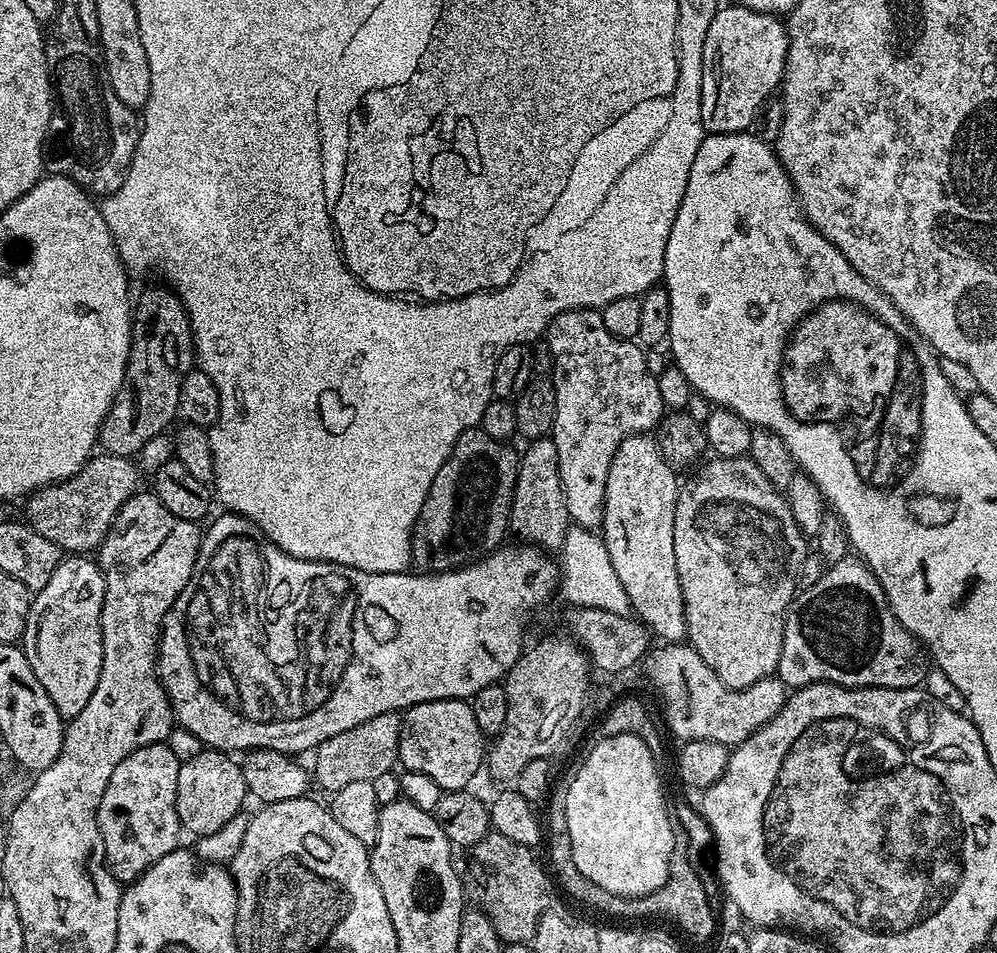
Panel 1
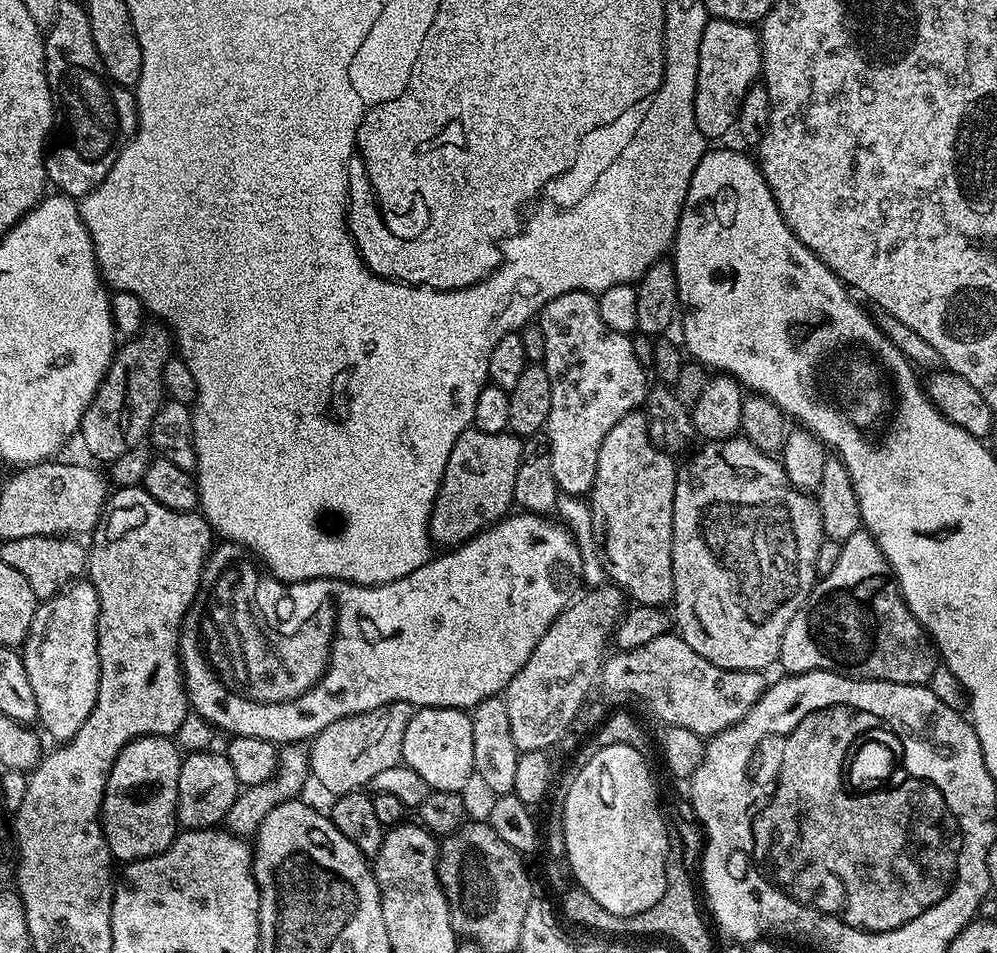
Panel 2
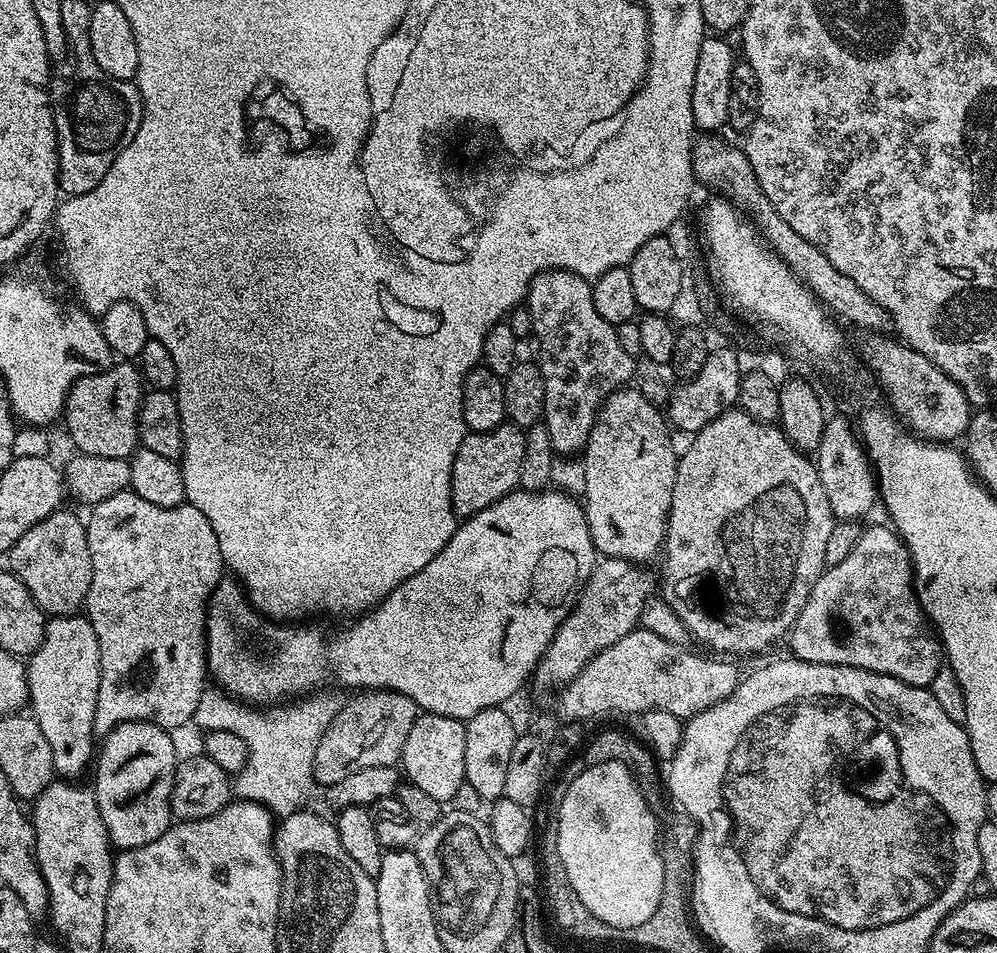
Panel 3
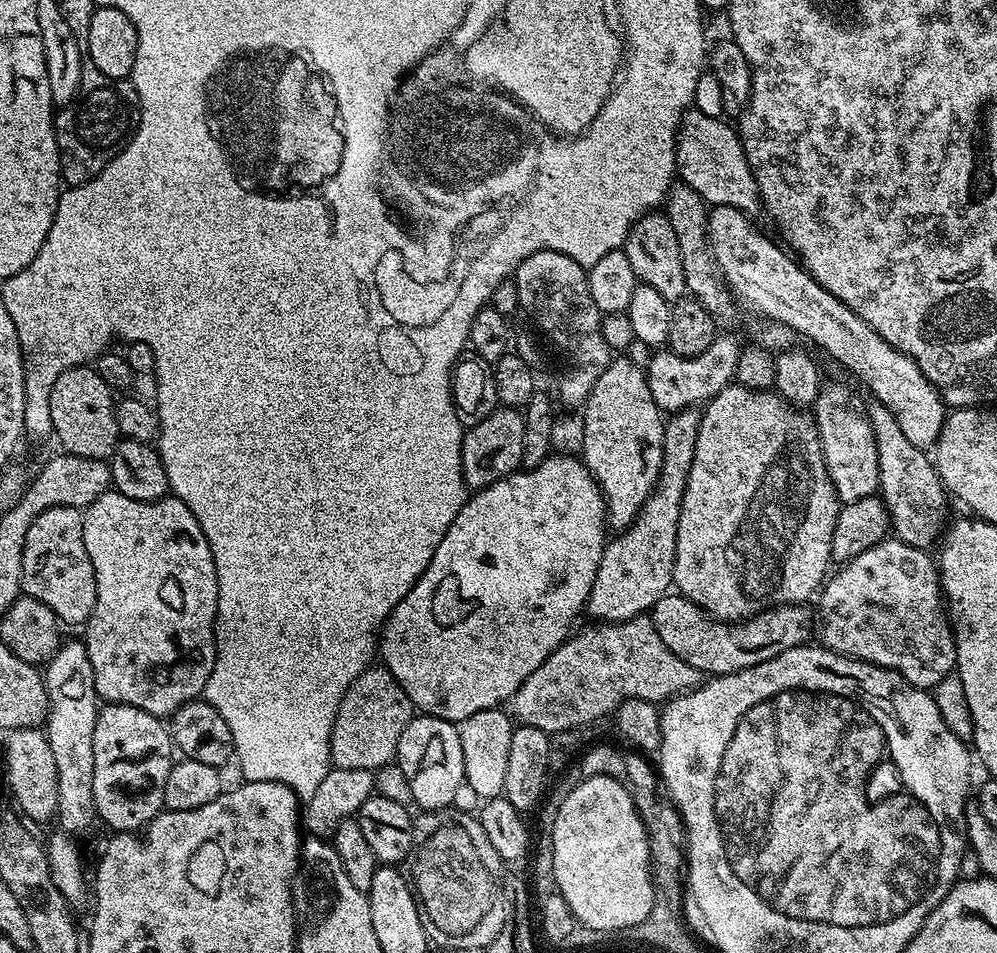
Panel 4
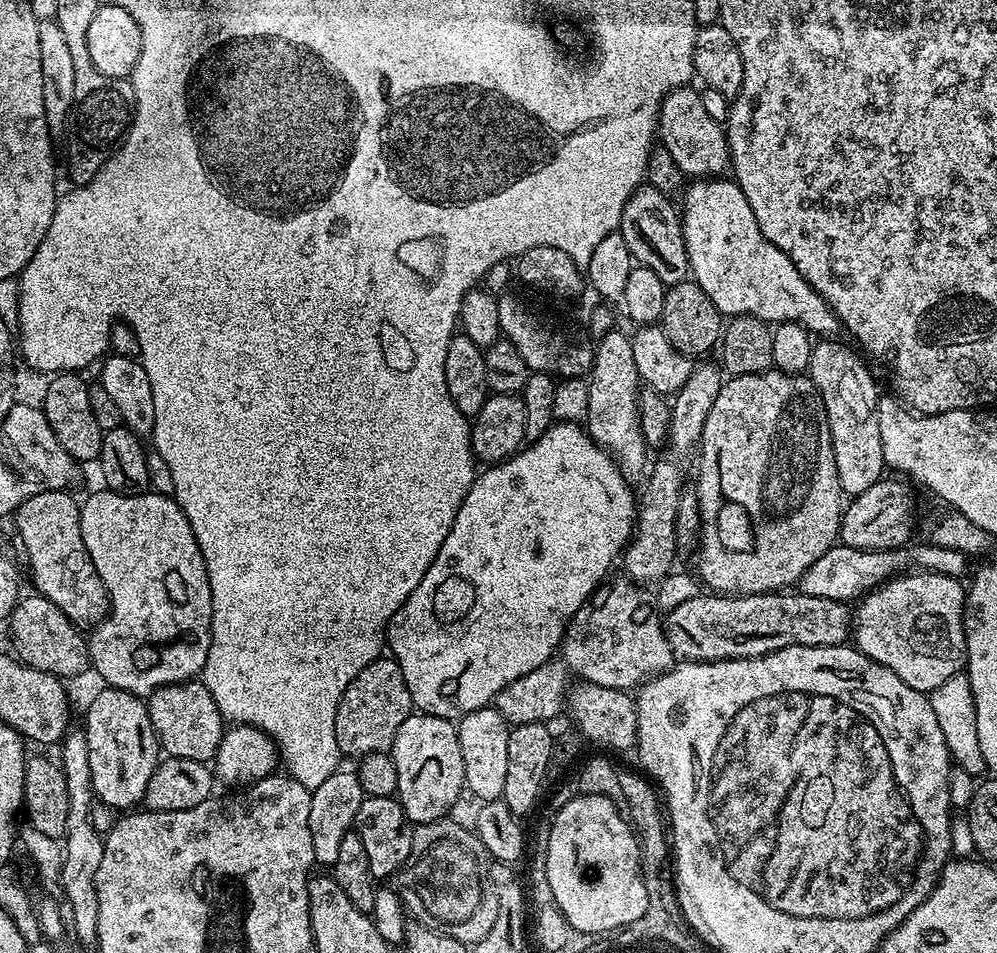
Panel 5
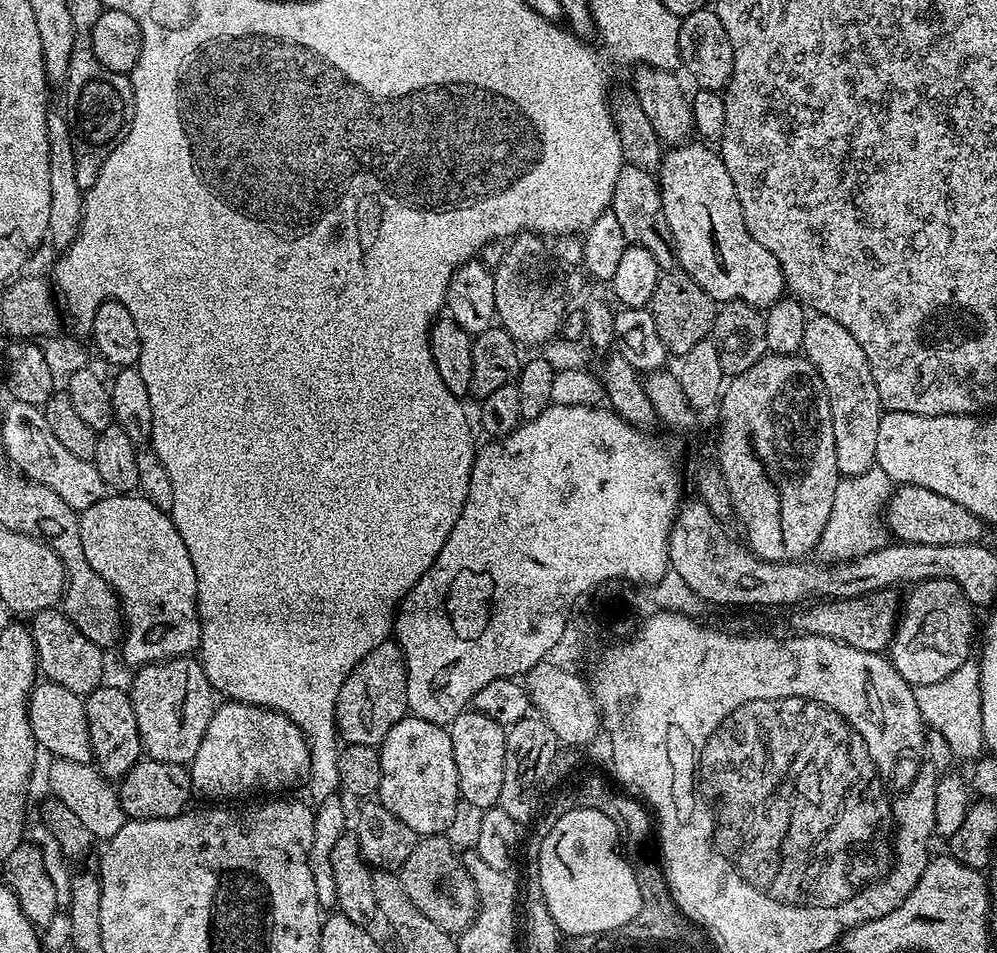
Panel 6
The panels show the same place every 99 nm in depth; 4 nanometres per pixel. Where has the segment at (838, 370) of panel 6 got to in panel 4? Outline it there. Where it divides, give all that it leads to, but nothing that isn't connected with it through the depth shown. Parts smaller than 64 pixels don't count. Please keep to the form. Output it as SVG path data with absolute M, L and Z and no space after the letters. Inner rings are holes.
M821 383L820 393L814 405L816 417L816 429L822 442L822 454L826 462L826 470L832 479L832 485L836 491L841 505L850 502L858 502L858 498L877 495L880 486L880 475L878 474L878 446L874 442L874 430L868 421L867 411L856 401L856 396L844 384Z

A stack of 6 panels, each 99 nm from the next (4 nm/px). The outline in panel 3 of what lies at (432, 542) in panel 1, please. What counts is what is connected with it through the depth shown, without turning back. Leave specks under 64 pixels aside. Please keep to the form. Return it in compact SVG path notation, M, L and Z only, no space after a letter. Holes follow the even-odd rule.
M511 422L499 424L494 430L468 432L458 446L452 467L452 508L457 517L478 514L498 498L517 491L523 453L524 432Z

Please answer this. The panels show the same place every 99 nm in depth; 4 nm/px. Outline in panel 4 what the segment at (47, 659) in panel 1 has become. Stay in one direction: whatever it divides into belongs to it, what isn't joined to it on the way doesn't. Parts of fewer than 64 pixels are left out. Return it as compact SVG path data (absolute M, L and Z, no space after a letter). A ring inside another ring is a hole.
M65 639L43 669L44 685L48 691L46 735L58 766L59 827L69 834L88 832L98 824L94 802L94 726L98 697L94 670L90 666L83 639Z

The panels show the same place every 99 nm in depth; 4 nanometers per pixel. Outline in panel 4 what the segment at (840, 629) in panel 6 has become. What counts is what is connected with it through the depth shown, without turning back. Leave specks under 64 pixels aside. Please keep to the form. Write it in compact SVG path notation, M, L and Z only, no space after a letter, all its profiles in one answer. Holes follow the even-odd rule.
M669 594L658 598L658 602L651 610L651 618L654 622L654 630L658 630L658 638L682 658L694 670L709 677L725 676L731 672L737 672L750 666L758 666L770 658L778 658L786 650L807 645L811 636L814 636L814 616L811 611L807 612L804 604L783 604L780 608L767 608L764 612L759 612L757 616L751 616L749 620L737 620L729 622L727 620L714 620L704 613L694 602L690 602L685 596L679 594Z

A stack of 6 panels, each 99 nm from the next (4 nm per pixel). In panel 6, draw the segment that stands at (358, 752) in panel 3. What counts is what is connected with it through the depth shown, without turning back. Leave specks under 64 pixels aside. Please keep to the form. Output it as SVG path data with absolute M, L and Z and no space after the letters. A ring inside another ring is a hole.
M389 638L374 646L374 650L370 650L370 654L366 654L366 658L354 666L350 678L342 682L336 703L336 730L345 745L361 744L371 748L379 746L393 726L407 715L404 651L395 639Z

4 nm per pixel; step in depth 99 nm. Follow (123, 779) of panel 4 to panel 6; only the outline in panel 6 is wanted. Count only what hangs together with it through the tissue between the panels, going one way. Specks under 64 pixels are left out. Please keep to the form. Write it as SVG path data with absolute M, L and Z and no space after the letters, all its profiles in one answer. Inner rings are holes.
M101 686L83 697L86 722L90 726L90 742L94 763L101 777L119 781L142 759L138 724L134 722L132 697L120 688Z

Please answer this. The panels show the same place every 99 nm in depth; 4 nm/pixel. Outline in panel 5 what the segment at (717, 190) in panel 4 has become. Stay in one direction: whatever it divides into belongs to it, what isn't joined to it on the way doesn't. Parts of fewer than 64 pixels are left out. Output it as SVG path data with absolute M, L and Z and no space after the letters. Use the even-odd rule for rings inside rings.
M684 85L667 95L660 107L657 137L679 170L690 178L714 178L730 166L728 140L721 123L710 116L702 103L700 92Z

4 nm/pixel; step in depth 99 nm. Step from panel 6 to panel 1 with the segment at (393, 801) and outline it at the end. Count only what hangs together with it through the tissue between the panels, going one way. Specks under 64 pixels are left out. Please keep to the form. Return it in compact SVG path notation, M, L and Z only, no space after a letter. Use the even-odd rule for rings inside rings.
M431 700L430 702L422 702L416 704L412 708L407 709L403 713L400 721L400 759L399 763L403 765L409 772L417 772L418 774L426 774L426 778L434 778L434 782L438 782L438 786L444 792L463 792L469 787L468 784L476 776L476 771L481 771L482 765L486 760L486 737L483 732L480 731L478 722L474 719L474 710L471 703L468 700Z

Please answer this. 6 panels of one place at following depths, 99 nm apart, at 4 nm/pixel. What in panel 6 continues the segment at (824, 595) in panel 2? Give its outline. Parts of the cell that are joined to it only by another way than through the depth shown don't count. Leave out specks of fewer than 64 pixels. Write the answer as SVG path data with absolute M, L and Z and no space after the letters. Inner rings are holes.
M924 580L915 585L902 604L900 623L890 645L892 665L913 686L942 682L954 674L972 653L972 612L974 606L958 586L949 580Z

